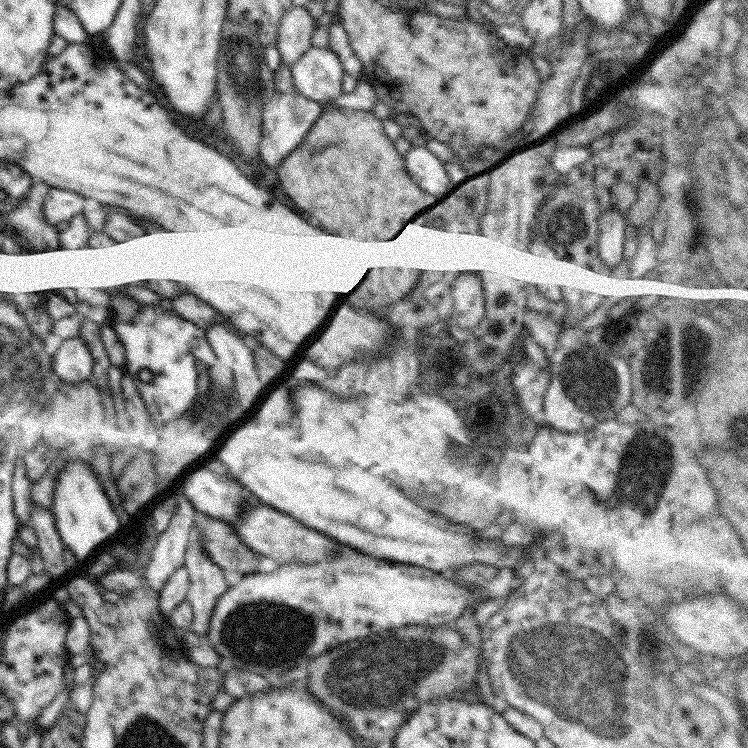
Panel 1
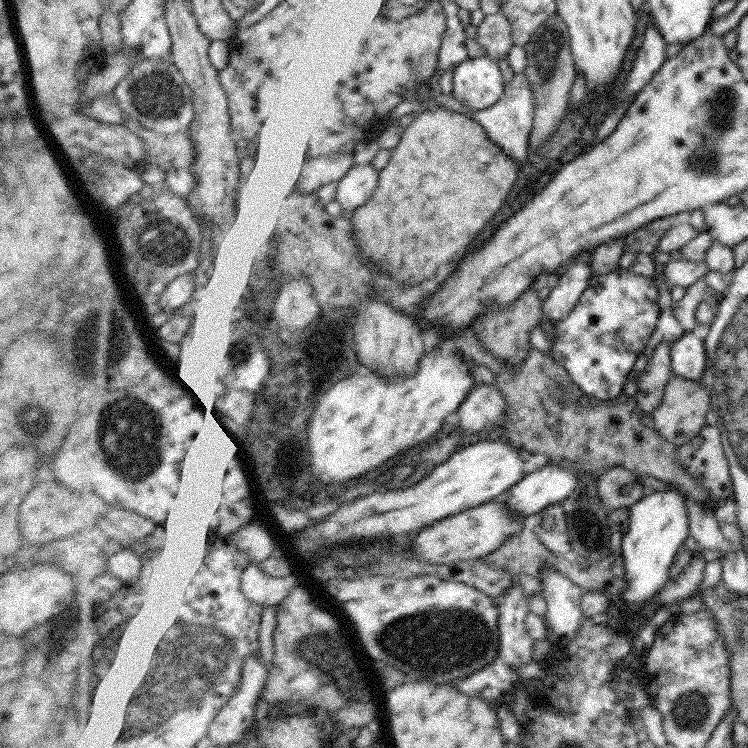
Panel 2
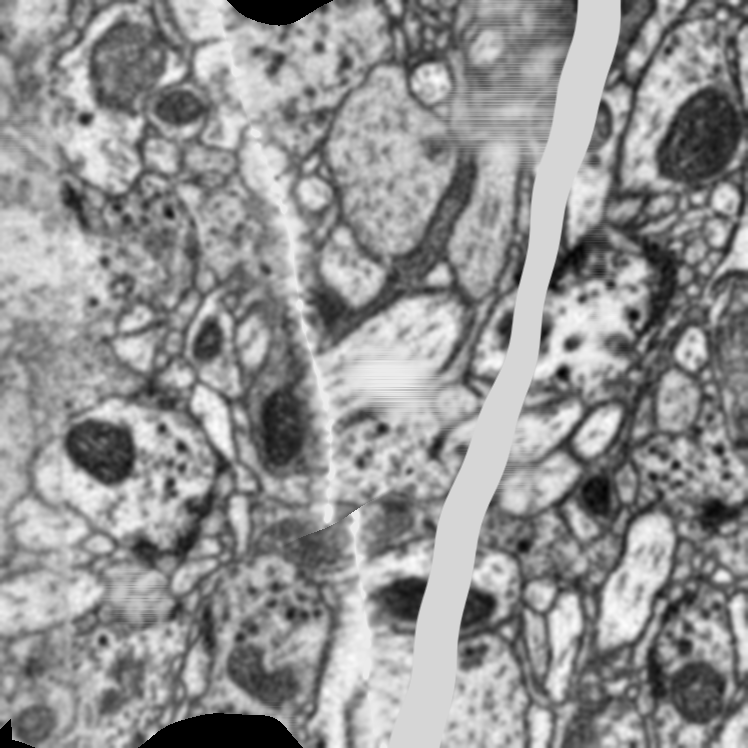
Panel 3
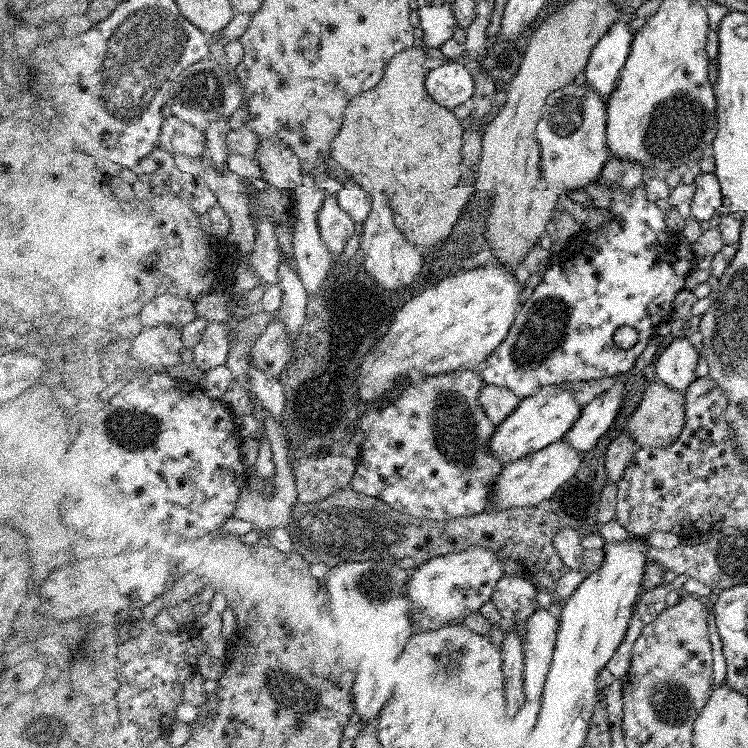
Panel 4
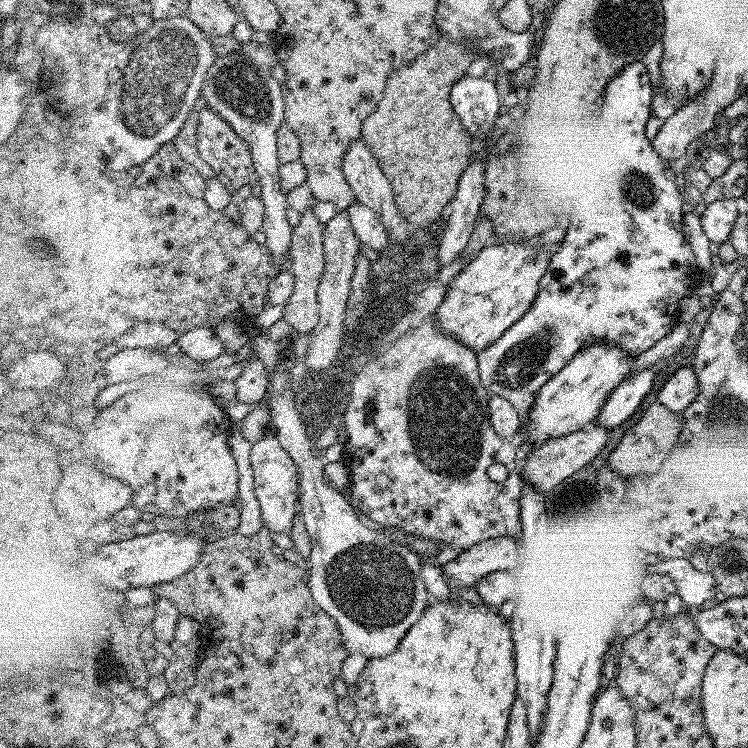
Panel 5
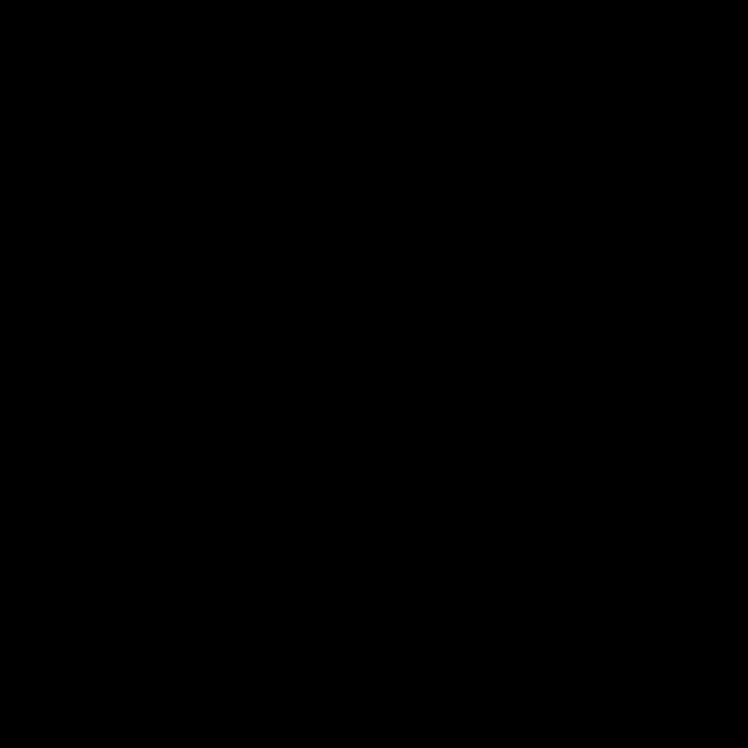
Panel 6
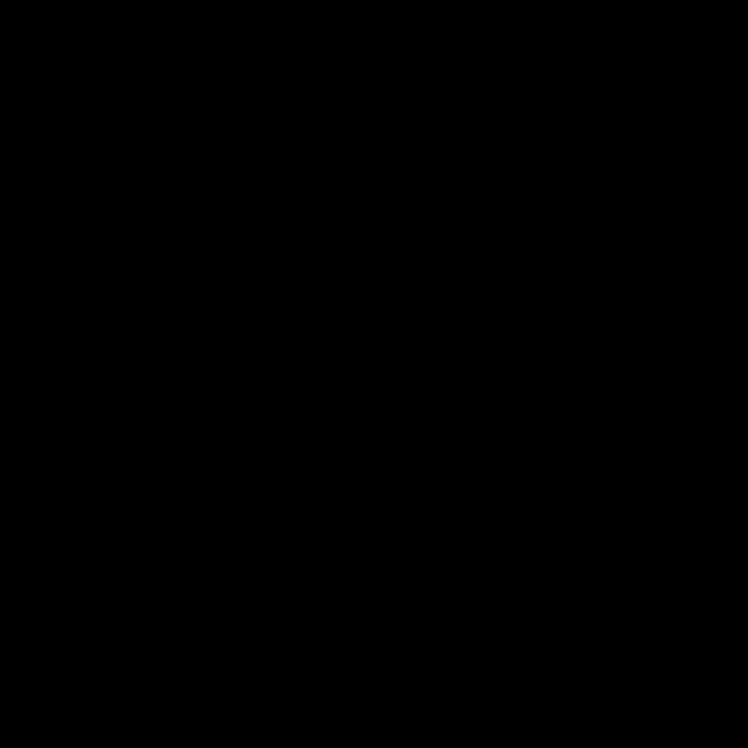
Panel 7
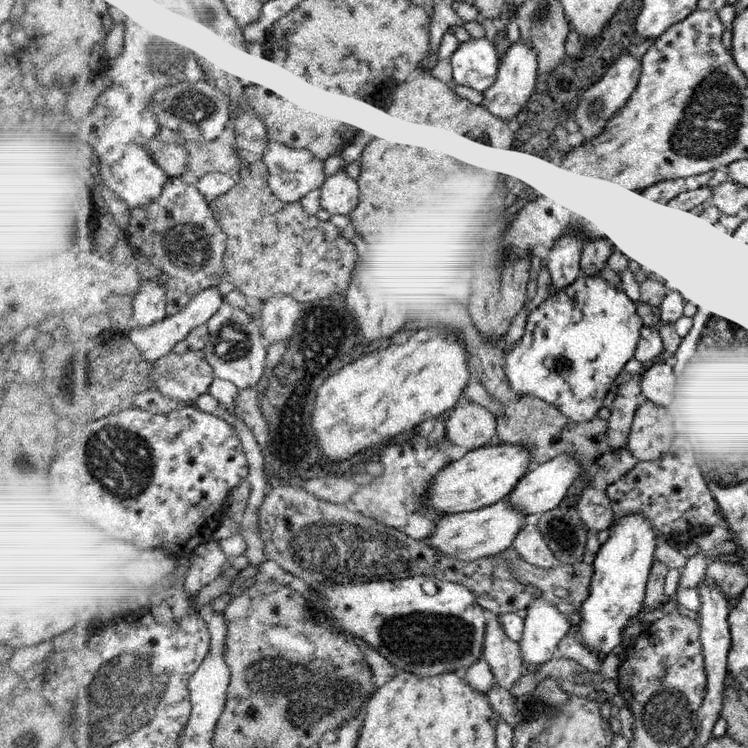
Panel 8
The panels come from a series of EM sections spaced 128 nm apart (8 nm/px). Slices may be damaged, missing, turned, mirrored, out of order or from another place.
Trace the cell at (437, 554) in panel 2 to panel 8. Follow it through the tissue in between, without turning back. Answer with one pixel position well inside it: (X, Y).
(472, 536)

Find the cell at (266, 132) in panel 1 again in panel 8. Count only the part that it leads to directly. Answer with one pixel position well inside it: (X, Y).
(519, 69)

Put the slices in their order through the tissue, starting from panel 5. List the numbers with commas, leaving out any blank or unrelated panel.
5, 4, 3, 8, 2, 1

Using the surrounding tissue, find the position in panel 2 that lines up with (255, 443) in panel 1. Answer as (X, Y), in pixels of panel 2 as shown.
(463, 465)

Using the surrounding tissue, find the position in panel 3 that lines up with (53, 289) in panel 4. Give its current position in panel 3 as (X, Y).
(29, 307)

